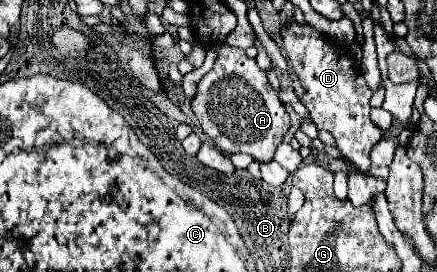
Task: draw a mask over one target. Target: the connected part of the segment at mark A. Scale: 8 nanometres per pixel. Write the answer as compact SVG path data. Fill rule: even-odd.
M230 45L218 47L218 59L212 71L208 71L198 83L192 111L218 149L226 153L248 153L258 163L272 161L276 147L290 129L288 113L278 99L278 93L270 87L264 71L254 59L246 57L244 49Z

